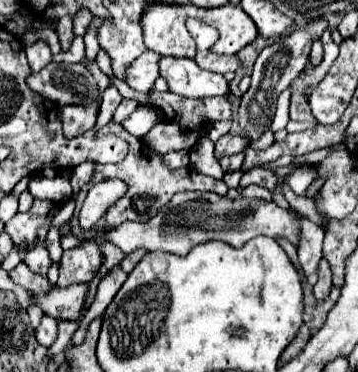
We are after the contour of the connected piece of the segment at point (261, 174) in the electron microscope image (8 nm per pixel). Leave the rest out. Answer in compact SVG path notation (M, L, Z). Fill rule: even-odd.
M252 167L250 171L246 171L246 173L242 175L240 187L248 187L248 185L252 185L252 183L274 191L274 187L278 185L278 177L276 177L270 169L266 169L266 167Z

